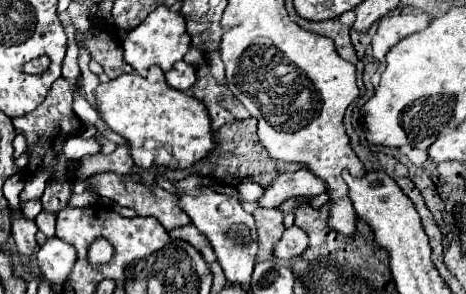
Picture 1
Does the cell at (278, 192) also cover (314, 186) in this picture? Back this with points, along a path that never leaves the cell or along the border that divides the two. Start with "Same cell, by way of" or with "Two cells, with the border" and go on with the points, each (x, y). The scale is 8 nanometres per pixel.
Same cell, by way of (297, 184)

